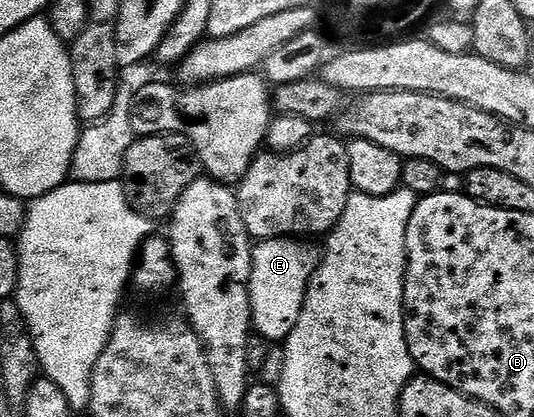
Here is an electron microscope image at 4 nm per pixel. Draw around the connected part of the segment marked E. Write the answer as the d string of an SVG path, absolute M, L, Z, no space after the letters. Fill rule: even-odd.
M299 237L265 238L257 241L252 248L252 271L248 281L248 295L252 305L252 328L259 337L269 344L283 343L284 339L294 332L294 324L298 324L298 316L302 316L302 304L308 291L310 280L320 263L321 247L311 246L311 241Z

